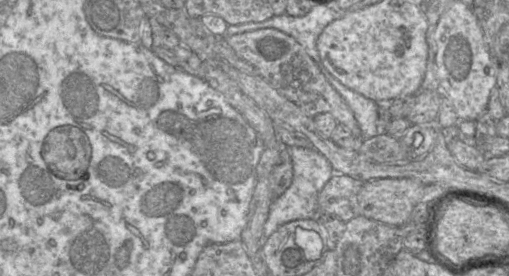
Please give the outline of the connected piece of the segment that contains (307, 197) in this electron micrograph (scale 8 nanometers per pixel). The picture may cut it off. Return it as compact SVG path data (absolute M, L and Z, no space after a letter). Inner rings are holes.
M288 147L293 164L293 179L287 190L274 199L263 226L263 240L267 239L281 225L294 220L317 218L318 195L334 174L329 161L314 148Z

